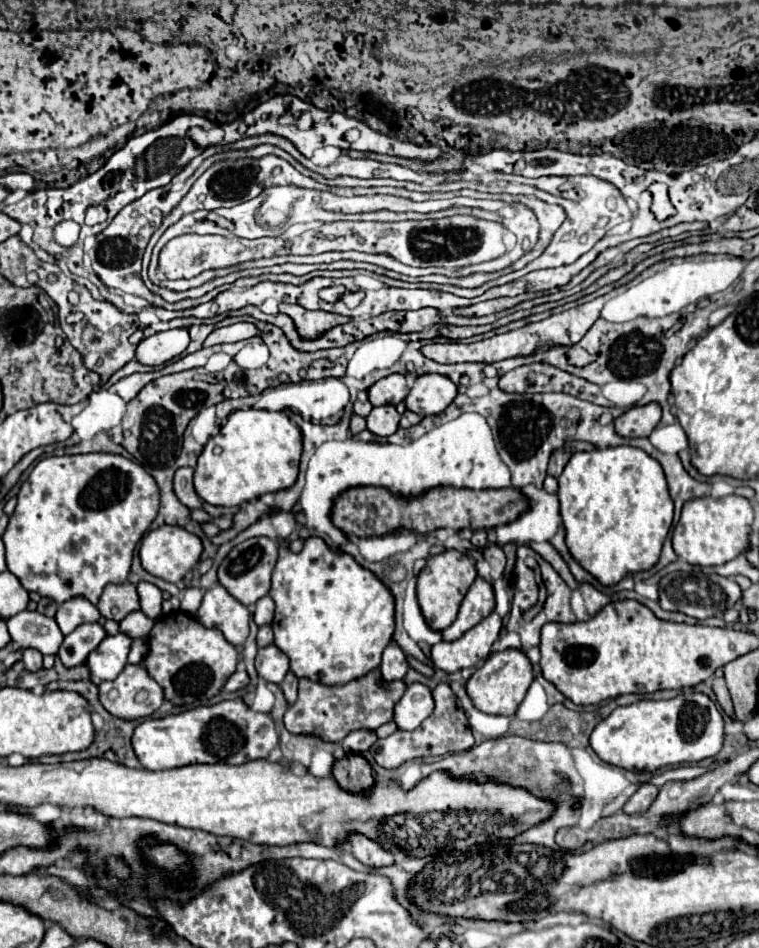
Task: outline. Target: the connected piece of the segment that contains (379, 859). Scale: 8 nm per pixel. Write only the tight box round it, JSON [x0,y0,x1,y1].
[347,833,393,867]

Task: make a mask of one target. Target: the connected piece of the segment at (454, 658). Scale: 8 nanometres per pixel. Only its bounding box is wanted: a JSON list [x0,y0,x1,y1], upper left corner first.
[431,611,503,673]

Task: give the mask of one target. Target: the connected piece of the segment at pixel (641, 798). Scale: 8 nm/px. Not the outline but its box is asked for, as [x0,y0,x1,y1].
[623,783,659,815]

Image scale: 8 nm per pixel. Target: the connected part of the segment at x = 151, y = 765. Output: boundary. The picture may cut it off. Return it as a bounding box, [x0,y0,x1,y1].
[133,699,279,769]

